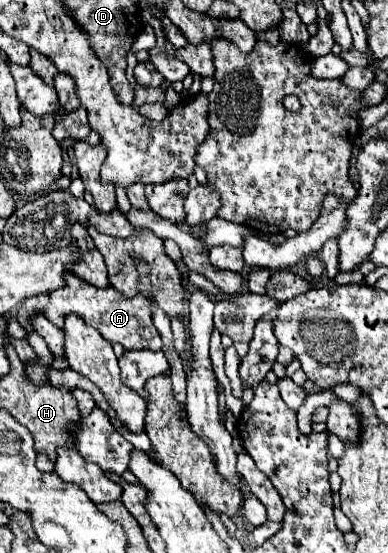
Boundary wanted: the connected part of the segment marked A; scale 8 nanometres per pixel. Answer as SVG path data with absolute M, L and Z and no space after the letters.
M68 274L66 286L50 292L50 302L44 310L44 316L58 328L64 326L66 314L82 316L84 322L88 326L96 328L98 332L102 332L102 336L108 342L120 342L126 350L142 350L142 348L160 350L162 348L160 334L152 324L152 304L142 294L136 294L132 298L124 298L124 294L120 294L112 286L96 288L96 286L88 284L86 280L78 278L76 274Z

